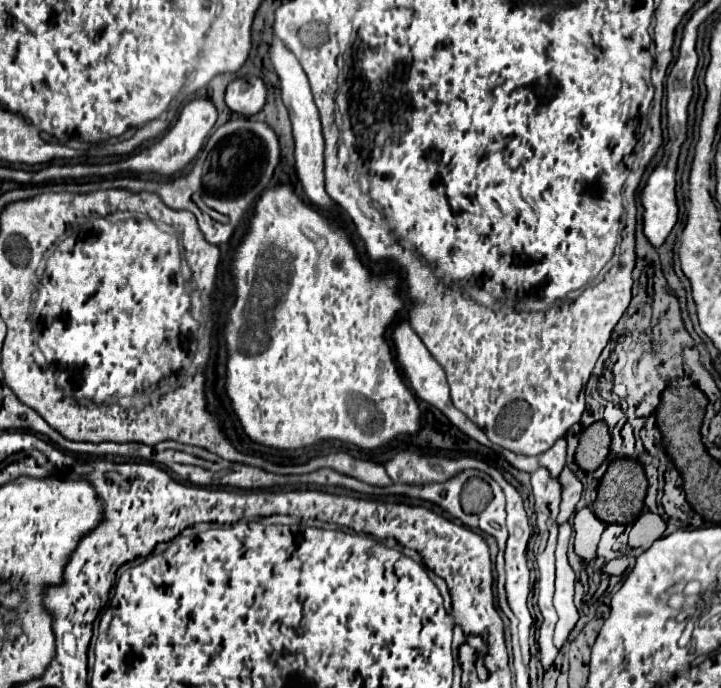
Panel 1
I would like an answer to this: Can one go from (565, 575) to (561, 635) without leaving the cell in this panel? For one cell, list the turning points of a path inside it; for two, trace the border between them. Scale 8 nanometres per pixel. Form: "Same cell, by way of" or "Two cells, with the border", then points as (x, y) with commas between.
Same cell, by way of (564, 624)

